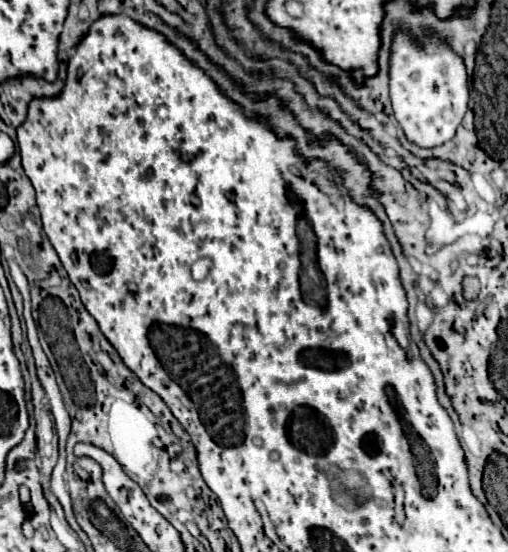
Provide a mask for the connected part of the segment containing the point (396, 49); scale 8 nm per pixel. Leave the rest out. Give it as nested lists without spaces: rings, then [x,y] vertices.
[[[395,28],[389,54],[389,88],[395,118],[413,144],[433,148],[455,136],[469,102],[467,70],[463,58],[433,28],[423,30],[423,34]]]

